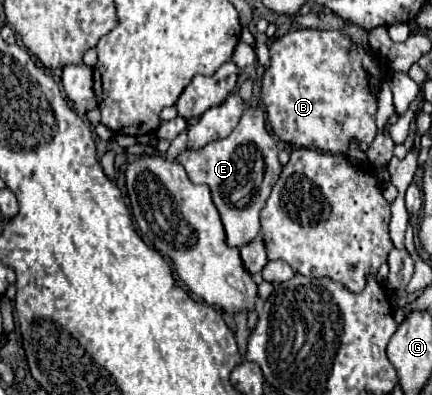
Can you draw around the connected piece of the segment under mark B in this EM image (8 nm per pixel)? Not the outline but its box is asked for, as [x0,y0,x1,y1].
[262,29,382,153]

